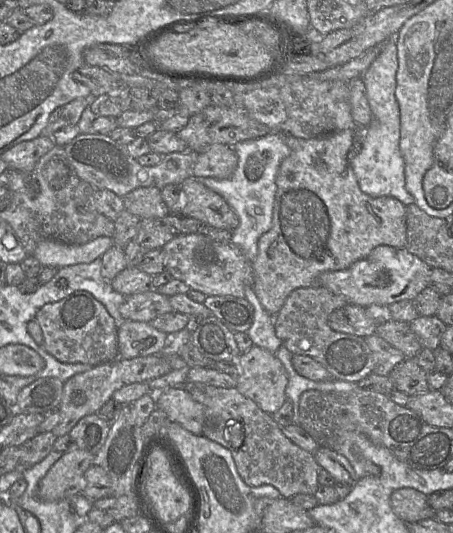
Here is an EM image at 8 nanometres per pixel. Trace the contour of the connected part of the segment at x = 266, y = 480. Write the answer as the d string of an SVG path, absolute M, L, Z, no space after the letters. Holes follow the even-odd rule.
M187 381L183 386L193 399L204 407L202 435L231 452L237 471L247 485L272 485L280 492L281 497L287 499L297 494L315 495L319 487L318 472L321 467L313 454L294 444L282 433L272 415L261 410L236 387L222 388ZM237 423L242 425L245 438L242 446L234 448L227 440L227 429Z

